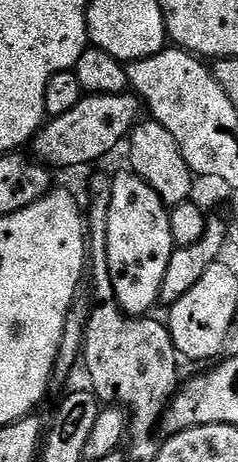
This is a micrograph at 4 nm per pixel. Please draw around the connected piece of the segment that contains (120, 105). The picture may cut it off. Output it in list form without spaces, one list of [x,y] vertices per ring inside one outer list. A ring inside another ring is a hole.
[[[131,92],[86,95],[79,101],[77,108],[73,108],[73,112],[65,112],[65,116],[50,119],[40,129],[33,139],[34,157],[51,168],[56,168],[55,166],[87,166],[90,162],[105,157],[110,150],[118,148],[119,141],[122,138],[124,141],[140,121],[139,110],[141,114],[141,103],[138,97]]]

